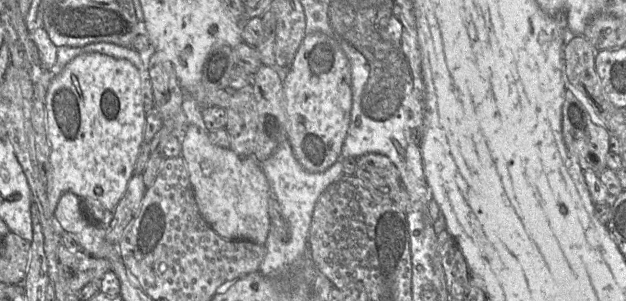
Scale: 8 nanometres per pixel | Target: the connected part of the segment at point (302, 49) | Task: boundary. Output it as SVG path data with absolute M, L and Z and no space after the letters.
M322 32L306 34L297 50L284 86L288 141L299 164L308 172L327 170L341 159L352 107L349 61L330 37Z

